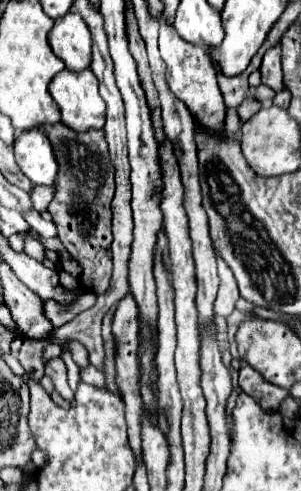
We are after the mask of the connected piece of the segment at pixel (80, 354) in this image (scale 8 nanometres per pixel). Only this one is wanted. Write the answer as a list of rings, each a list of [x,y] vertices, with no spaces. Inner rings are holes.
[[[66,341],[66,343],[62,343],[62,349],[68,349],[68,351],[72,353],[72,359],[74,359],[74,363],[76,363],[80,369],[84,369],[84,367],[90,365],[90,361],[88,361],[88,351],[86,351],[86,347],[84,347],[82,343],[78,343],[78,341]]]

